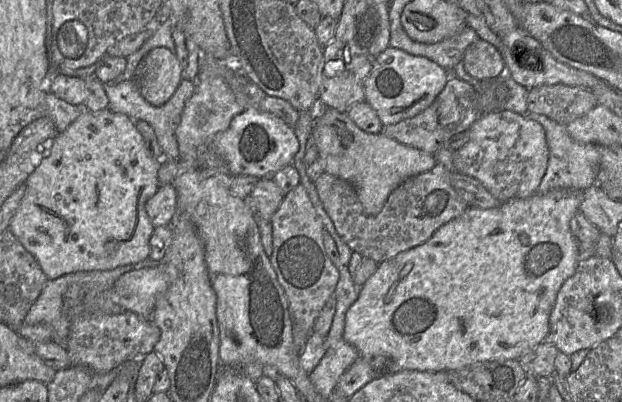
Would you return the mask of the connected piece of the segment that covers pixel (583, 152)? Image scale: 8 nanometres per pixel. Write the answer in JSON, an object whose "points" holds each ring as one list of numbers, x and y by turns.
{"points":[[527,112,523,116,541,124,545,130,549,149,547,169,535,193,546,194,560,188,584,190,596,185,596,178,601,163,600,145,575,141,569,136,565,125,544,115]]}

